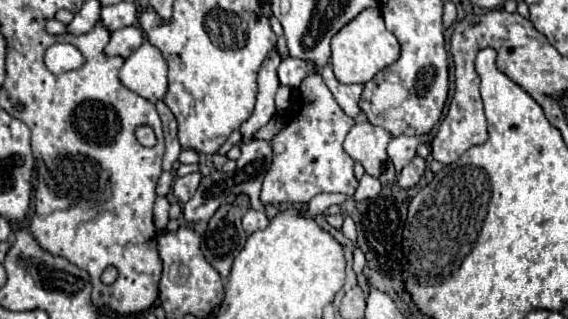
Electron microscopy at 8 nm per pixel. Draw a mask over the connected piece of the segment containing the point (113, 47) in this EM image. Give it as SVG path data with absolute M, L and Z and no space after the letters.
M124 27L124 29L118 29L110 35L110 43L106 45L104 53L106 55L120 55L126 59L142 43L144 43L144 33L140 27Z

